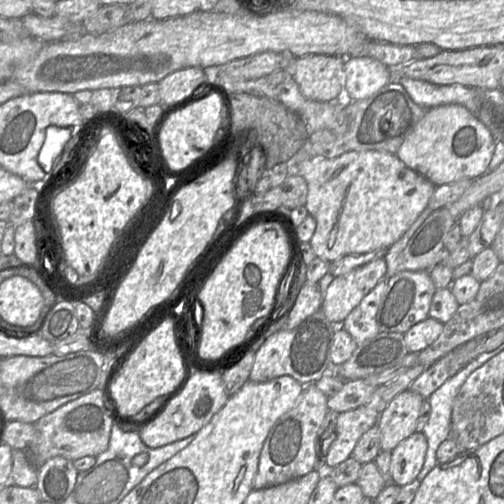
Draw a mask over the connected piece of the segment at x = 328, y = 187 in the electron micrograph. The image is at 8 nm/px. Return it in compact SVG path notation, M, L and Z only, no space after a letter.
M349 151L336 158L312 158L299 163L292 173L297 173L302 176L308 184L308 195L305 207L309 215L316 220L315 232L309 243L316 256L328 262L333 262L346 255L361 255L376 250L388 249L403 236L422 213L426 212L428 202L436 188L428 179L406 167L396 154L389 152Z

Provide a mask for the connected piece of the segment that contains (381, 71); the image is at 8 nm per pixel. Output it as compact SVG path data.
M356 56L344 59L345 90L353 101L367 99L393 80L393 71L376 59Z

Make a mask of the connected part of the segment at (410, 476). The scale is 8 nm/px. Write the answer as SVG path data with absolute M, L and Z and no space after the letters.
M415 432L391 451L391 482L403 487L413 482L420 473L428 442L422 432Z

